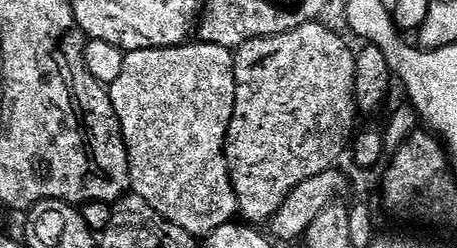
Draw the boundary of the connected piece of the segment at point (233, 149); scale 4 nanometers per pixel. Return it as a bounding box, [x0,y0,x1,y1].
[225,21,355,224]

